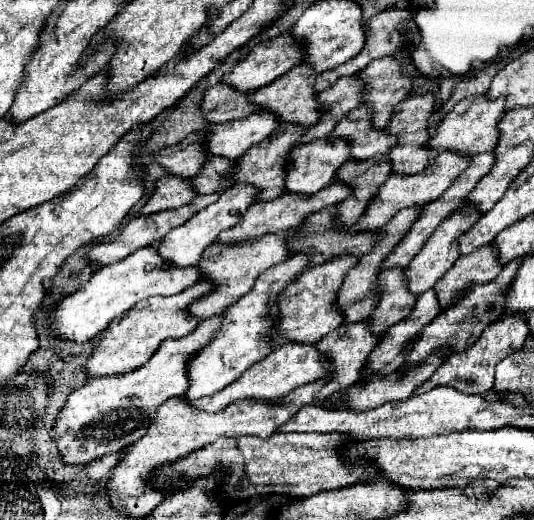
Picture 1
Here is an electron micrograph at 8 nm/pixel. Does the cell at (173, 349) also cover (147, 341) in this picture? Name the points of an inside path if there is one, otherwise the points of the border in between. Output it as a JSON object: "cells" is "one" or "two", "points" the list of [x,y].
{"cells":"two","points":[[139,368],[152,359],[152,356],[155,355],[160,344],[164,343],[164,340],[180,339],[194,331]]}

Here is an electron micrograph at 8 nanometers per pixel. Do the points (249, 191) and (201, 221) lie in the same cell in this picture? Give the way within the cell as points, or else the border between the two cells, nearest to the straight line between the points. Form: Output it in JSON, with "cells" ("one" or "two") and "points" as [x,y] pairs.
{"cells":"one","points":[[212,212]]}

